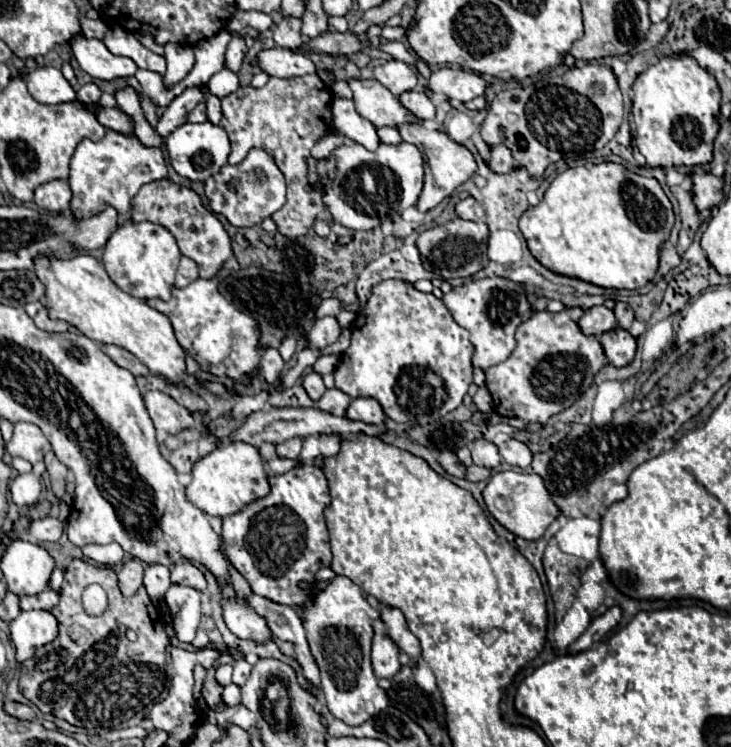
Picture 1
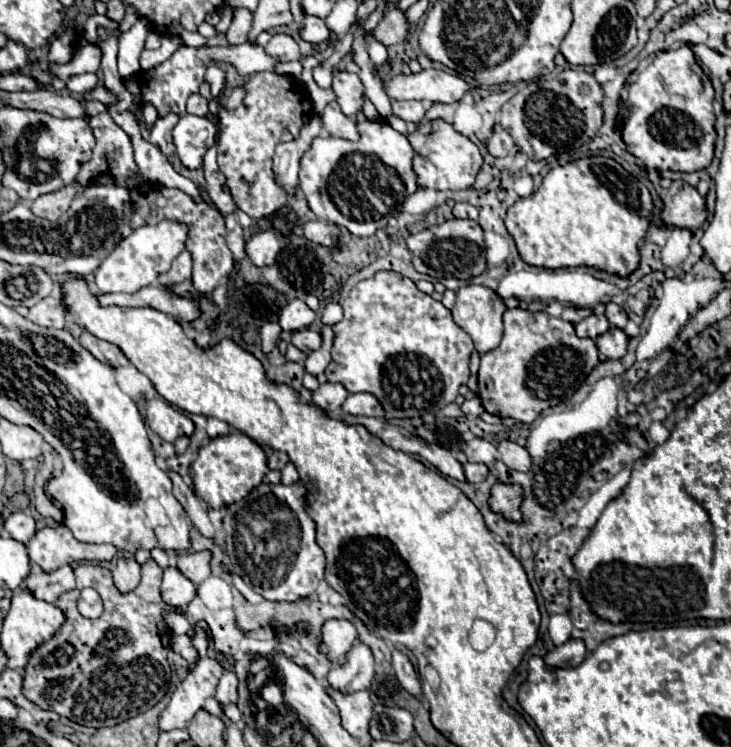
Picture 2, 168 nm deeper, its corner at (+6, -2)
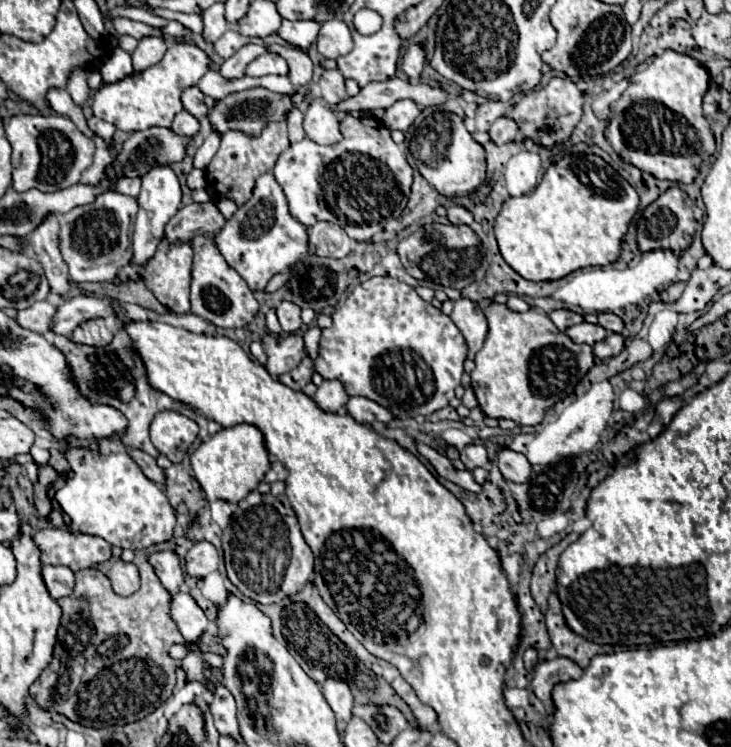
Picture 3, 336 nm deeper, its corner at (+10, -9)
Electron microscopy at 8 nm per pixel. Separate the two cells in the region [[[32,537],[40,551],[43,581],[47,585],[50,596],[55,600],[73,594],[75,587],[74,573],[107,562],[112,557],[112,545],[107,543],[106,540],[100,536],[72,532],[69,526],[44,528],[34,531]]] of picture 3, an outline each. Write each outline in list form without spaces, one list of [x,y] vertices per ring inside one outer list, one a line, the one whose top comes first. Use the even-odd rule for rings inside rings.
[[[69,526],[34,531],[42,565],[68,566],[74,573],[107,562],[112,545],[100,536],[75,533]]]
[[[42,565],[42,575],[50,596],[55,600],[73,594],[75,575],[68,566]]]

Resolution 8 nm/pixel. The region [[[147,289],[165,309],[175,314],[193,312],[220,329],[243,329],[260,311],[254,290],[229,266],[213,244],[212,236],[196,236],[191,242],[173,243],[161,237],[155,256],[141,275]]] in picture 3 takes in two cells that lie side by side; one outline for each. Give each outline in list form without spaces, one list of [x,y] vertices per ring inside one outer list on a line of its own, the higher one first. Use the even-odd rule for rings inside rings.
[[[196,236],[191,240],[194,251],[190,284],[190,311],[220,329],[243,329],[254,322],[260,311],[254,290],[229,266],[213,244],[212,236]]]
[[[161,237],[155,256],[147,263],[141,275],[147,289],[155,295],[165,309],[175,314],[190,311],[190,284],[192,281],[193,247],[190,242],[173,243]]]

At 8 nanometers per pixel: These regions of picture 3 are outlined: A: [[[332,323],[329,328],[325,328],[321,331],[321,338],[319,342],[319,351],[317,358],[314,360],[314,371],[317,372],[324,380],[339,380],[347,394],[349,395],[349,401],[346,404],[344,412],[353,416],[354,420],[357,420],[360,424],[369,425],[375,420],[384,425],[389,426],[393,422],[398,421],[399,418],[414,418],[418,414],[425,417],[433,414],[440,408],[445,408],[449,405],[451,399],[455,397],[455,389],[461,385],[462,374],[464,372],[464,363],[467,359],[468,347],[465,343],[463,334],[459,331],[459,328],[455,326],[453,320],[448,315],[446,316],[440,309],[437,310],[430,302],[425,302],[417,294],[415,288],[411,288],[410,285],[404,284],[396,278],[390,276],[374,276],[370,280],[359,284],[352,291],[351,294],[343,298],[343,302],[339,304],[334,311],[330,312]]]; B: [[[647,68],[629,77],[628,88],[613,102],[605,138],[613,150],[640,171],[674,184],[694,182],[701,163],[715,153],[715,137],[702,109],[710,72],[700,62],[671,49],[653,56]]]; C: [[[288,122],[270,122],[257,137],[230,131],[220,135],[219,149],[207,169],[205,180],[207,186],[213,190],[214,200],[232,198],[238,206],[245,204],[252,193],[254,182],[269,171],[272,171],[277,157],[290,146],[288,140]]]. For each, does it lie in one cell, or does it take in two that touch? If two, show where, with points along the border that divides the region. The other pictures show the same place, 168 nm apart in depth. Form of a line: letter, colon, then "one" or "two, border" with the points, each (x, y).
A: two, border (349, 397), (355, 395), (368, 397), (386, 407), (395, 420)
B: one
C: one

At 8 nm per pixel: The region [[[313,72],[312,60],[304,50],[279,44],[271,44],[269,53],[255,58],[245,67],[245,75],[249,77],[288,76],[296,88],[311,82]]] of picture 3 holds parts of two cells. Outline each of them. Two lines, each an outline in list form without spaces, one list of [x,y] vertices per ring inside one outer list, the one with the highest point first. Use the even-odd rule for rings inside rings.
[[[271,44],[270,51],[279,54],[287,61],[288,77],[293,86],[300,87],[311,82],[314,65],[304,50],[291,46]]]
[[[270,51],[262,54],[245,67],[245,75],[249,77],[265,77],[268,75],[288,76],[287,61],[279,54]]]

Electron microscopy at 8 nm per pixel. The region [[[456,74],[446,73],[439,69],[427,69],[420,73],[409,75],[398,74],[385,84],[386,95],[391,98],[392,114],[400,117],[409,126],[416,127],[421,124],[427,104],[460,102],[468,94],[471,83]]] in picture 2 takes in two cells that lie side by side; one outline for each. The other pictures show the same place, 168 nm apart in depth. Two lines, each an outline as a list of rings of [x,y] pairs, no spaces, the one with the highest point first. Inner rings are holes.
[[[427,69],[409,75],[398,74],[385,84],[391,100],[419,100],[427,104],[460,102],[471,83],[456,74]]]
[[[391,100],[391,105],[392,114],[413,127],[421,124],[428,107],[427,103],[419,100]]]

